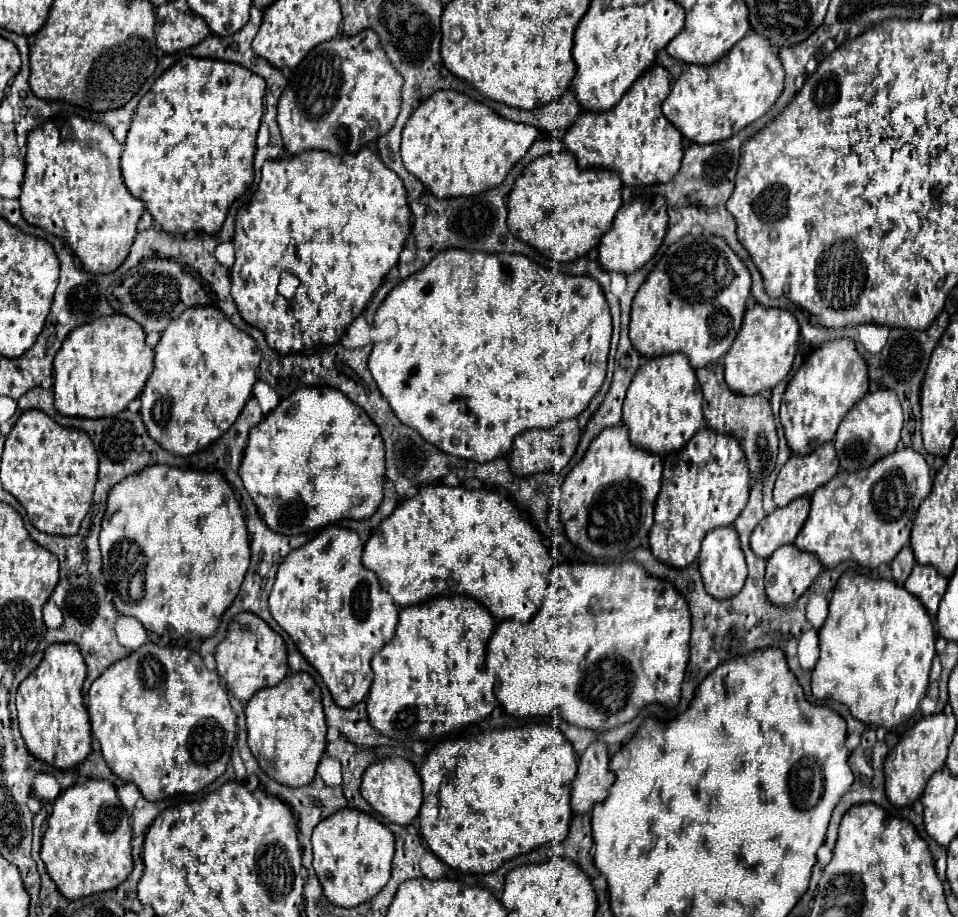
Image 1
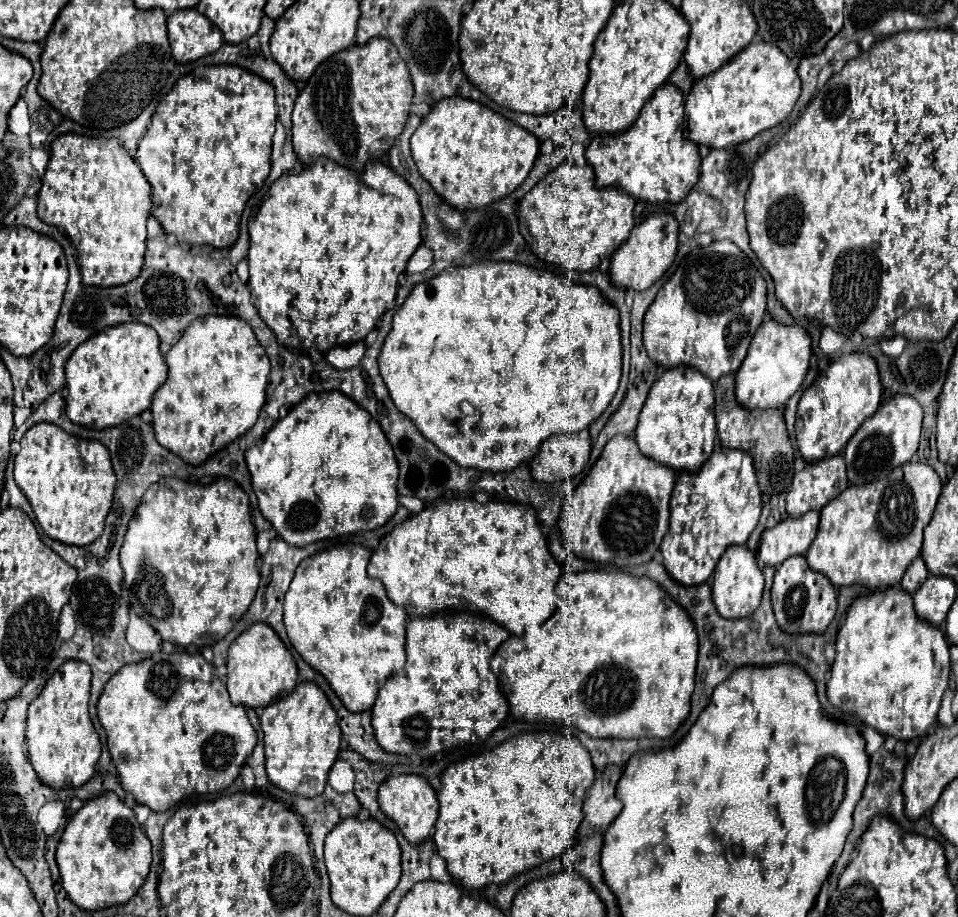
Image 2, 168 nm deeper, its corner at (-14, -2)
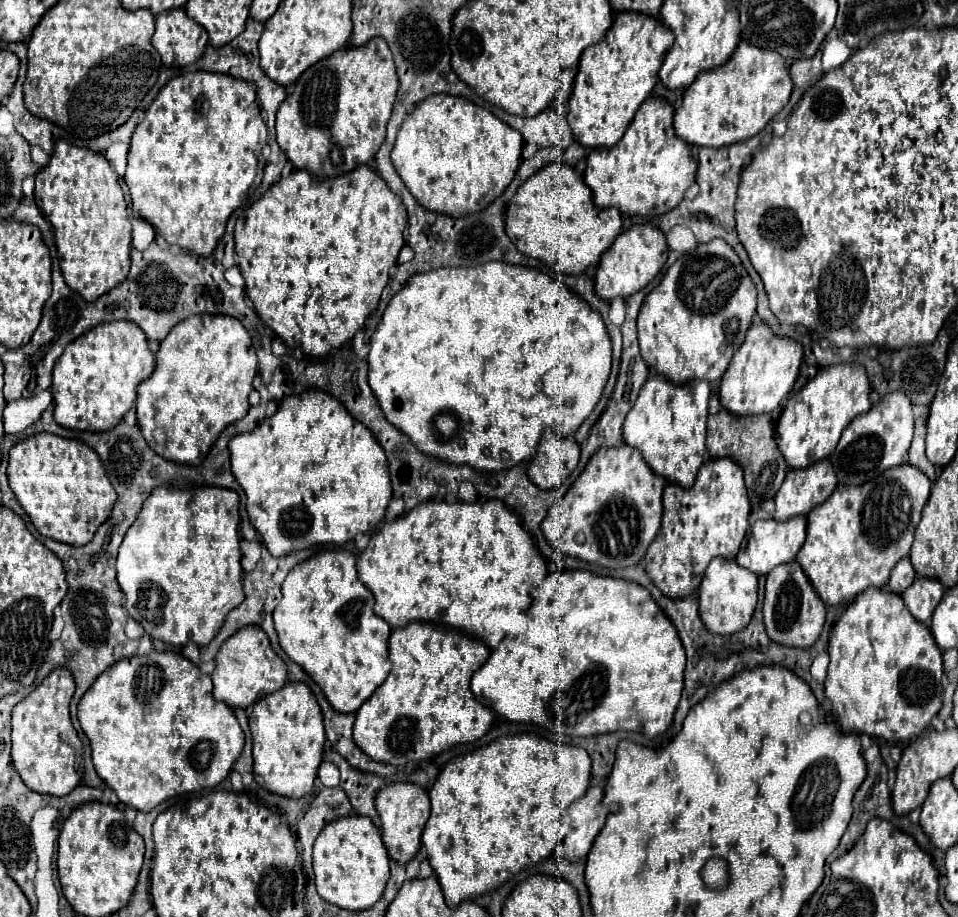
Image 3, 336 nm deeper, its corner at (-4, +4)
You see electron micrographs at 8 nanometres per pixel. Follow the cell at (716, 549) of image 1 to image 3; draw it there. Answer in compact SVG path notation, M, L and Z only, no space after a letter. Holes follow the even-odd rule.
M722 557L712 561L704 573L704 581L700 583L700 619L704 621L706 629L718 635L732 635L744 629L754 613L758 599L758 577L740 567L736 561L724 561Z

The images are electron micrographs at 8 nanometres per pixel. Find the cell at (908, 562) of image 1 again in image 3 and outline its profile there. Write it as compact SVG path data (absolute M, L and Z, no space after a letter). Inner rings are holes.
M904 557L904 559L900 559L900 561L896 563L896 567L892 569L888 587L890 587L892 593L902 593L906 587L912 585L914 579L916 579L916 571L914 571L910 559Z

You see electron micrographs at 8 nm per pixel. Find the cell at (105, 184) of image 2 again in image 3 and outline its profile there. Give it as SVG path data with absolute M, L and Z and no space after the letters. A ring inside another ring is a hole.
M64 139L56 141L54 151L50 155L50 163L42 169L42 173L36 175L34 201L42 215L54 227L60 269L72 291L78 291L84 299L94 301L128 277L132 251L130 207L120 185L120 175L112 169L104 153L92 151L88 147L76 147Z

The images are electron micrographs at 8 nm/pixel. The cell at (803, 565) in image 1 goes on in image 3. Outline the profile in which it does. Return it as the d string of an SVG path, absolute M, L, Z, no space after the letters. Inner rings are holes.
M792 561L792 563L776 565L776 569L768 573L762 613L764 613L766 633L772 641L788 647L812 647L820 637L826 619L826 603L820 601L818 593L814 591L812 583L808 581L800 565Z

